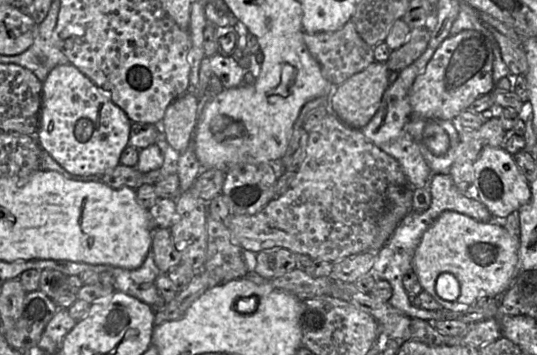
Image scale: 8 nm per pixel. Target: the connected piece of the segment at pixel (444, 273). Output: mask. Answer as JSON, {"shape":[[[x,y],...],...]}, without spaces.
{"shape":[[[444,211],[423,234],[415,249],[412,270],[424,291],[443,310],[466,311],[478,298],[503,294],[512,284],[518,262],[519,238],[511,235],[492,218],[490,222],[479,222],[455,211]]]}

